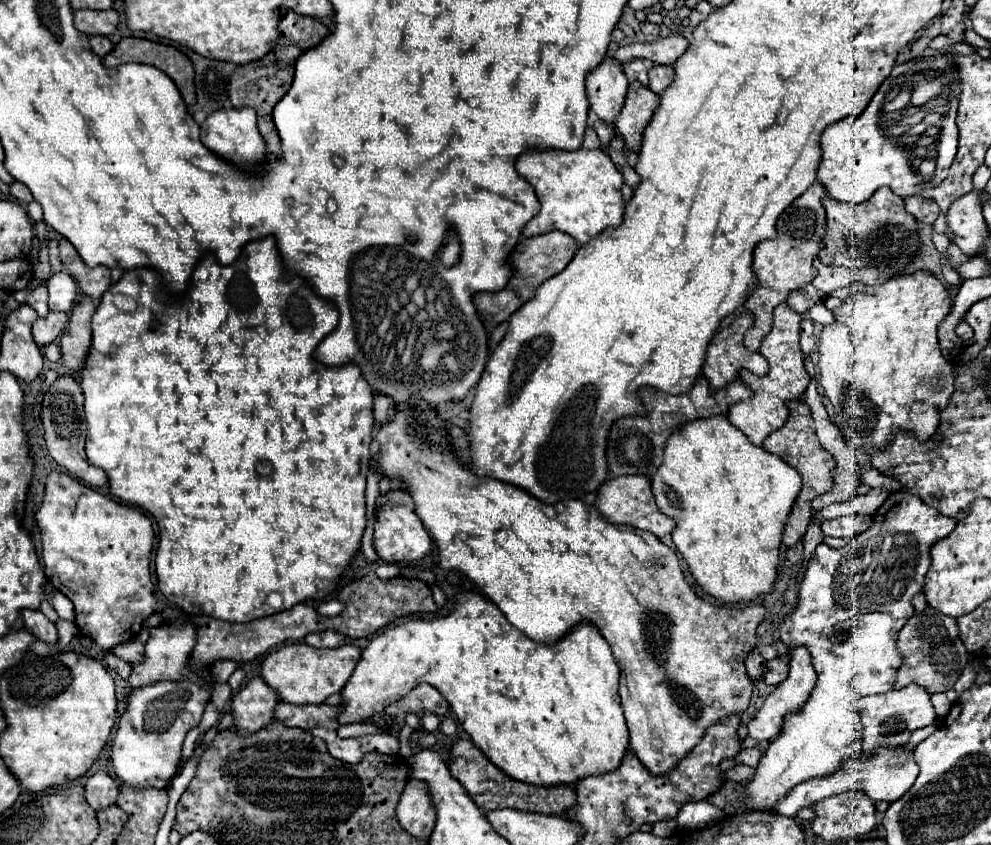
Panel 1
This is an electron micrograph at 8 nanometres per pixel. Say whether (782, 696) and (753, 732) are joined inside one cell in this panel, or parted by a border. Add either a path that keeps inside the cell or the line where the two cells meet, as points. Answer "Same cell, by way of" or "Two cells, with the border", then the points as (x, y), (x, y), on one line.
Same cell, by way of (768, 714)

